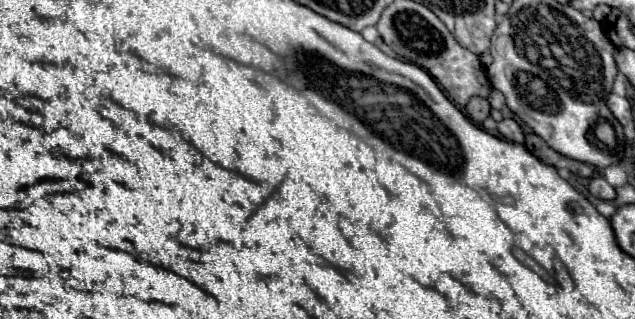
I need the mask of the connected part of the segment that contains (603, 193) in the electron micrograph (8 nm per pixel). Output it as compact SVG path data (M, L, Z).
M596 176L596 178L592 178L592 182L590 182L590 186L588 186L588 190L590 190L590 194L592 196L596 196L596 198L600 198L600 200L614 200L616 198L616 192L614 192L614 188L602 178L602 176Z

